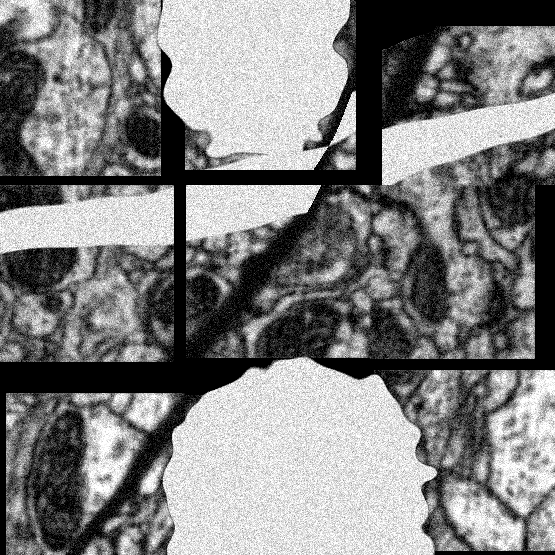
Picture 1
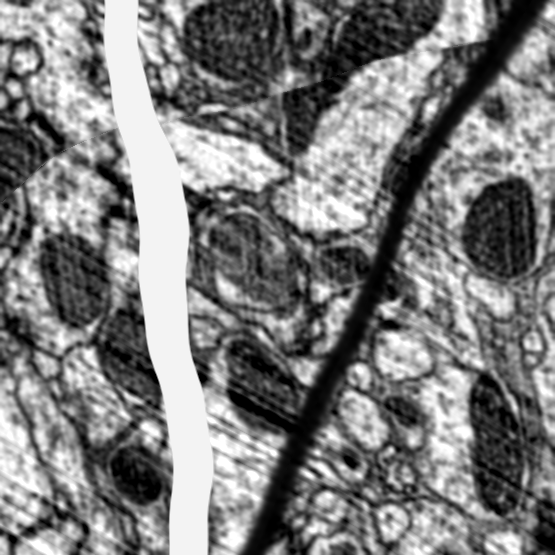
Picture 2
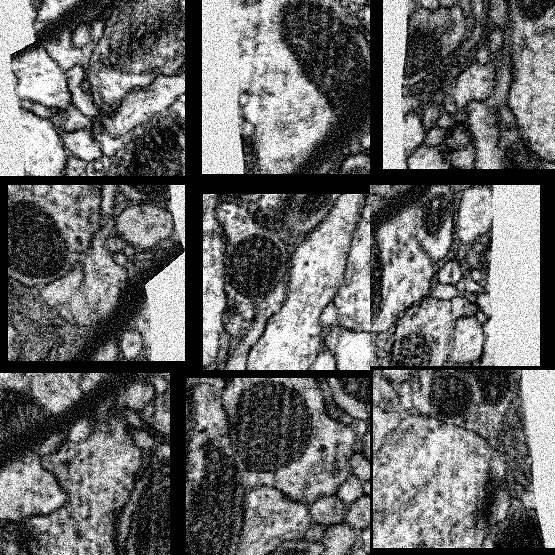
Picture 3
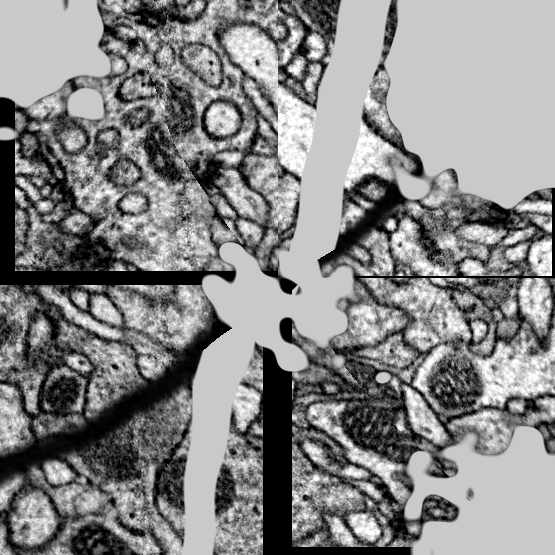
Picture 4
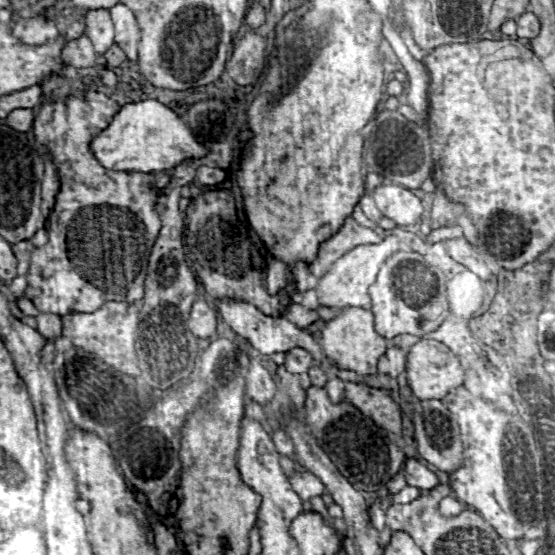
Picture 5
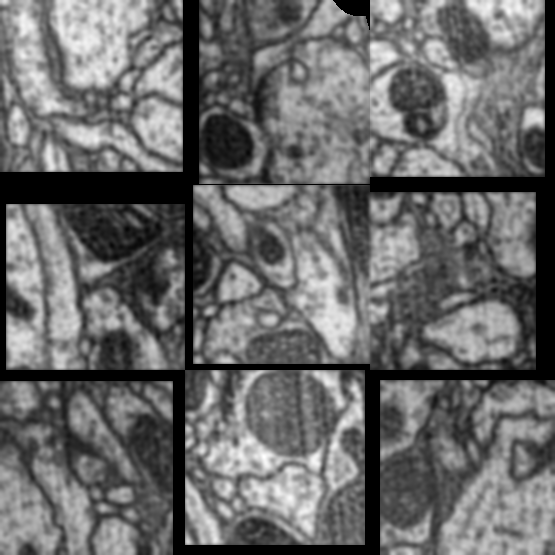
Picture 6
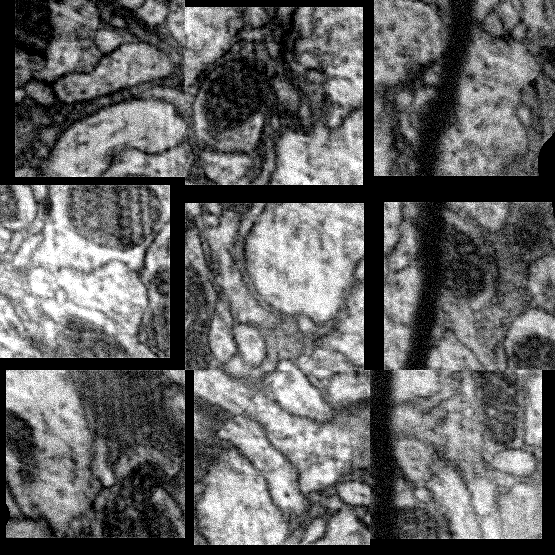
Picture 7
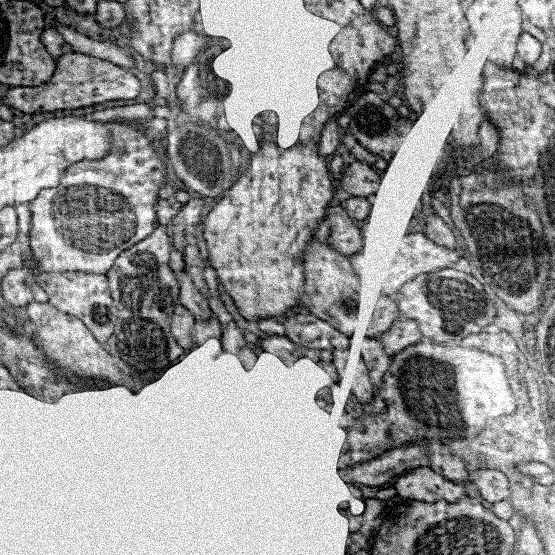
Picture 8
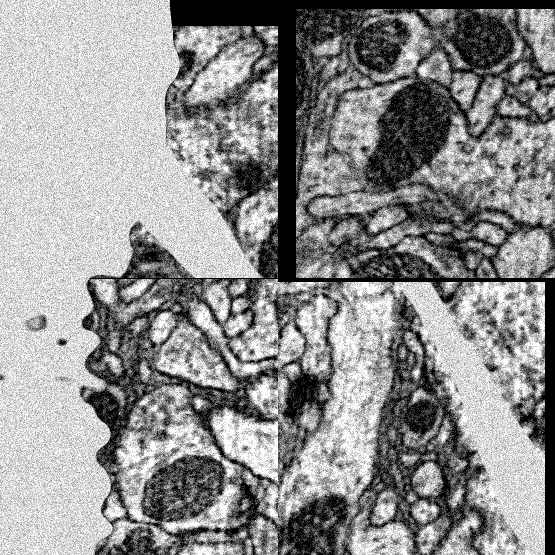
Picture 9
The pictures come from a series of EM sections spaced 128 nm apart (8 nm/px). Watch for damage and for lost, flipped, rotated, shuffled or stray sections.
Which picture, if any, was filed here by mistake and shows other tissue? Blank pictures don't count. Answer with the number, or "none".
4

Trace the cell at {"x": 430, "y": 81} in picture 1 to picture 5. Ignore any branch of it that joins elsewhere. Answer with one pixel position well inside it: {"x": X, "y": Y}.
{"x": 114, "y": 57}

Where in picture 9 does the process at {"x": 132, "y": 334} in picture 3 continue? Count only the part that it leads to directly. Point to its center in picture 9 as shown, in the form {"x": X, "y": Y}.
{"x": 436, "y": 68}

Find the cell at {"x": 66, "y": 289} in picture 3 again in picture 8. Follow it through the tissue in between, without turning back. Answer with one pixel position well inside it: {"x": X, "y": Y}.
{"x": 436, "y": 230}

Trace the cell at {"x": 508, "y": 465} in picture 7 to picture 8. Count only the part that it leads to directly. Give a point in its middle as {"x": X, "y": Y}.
{"x": 542, "y": 475}

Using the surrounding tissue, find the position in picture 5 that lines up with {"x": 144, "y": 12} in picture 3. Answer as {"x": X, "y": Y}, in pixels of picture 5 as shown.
{"x": 230, "y": 228}

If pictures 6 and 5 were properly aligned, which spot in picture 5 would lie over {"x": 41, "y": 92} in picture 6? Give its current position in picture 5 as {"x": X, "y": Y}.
{"x": 229, "y": 290}

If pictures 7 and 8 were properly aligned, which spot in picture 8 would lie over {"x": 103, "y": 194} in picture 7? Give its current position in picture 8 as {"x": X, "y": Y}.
{"x": 83, "y": 206}

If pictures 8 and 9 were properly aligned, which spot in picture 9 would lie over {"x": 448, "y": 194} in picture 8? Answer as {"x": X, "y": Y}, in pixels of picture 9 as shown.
{"x": 369, "y": 482}

